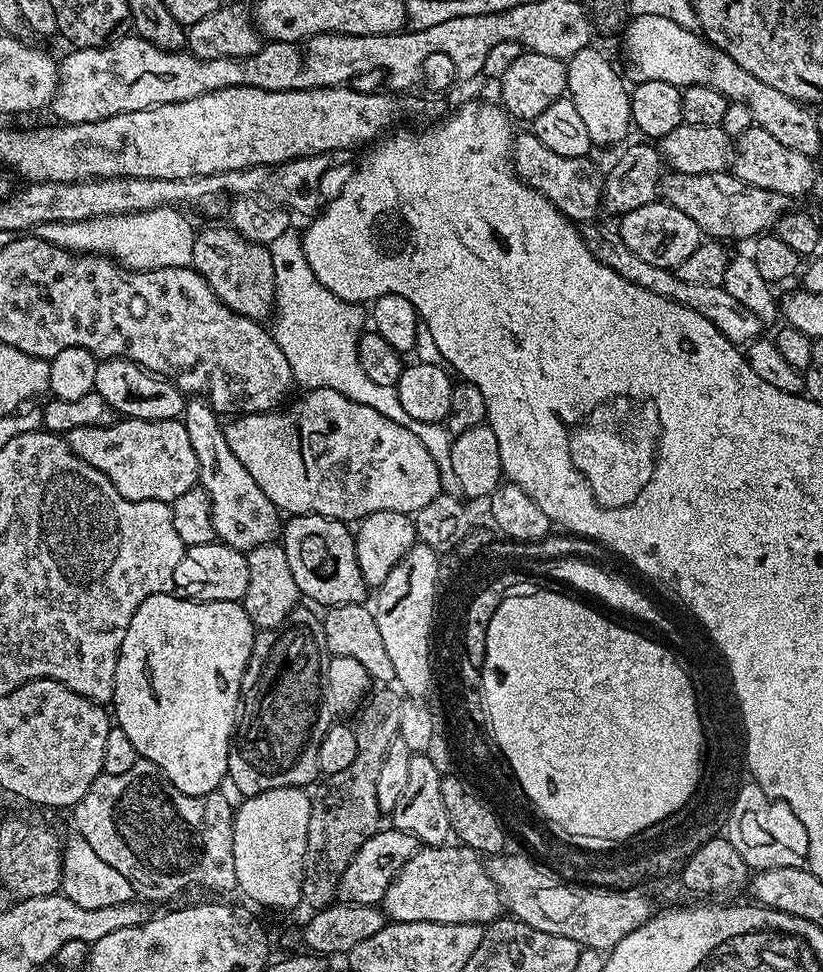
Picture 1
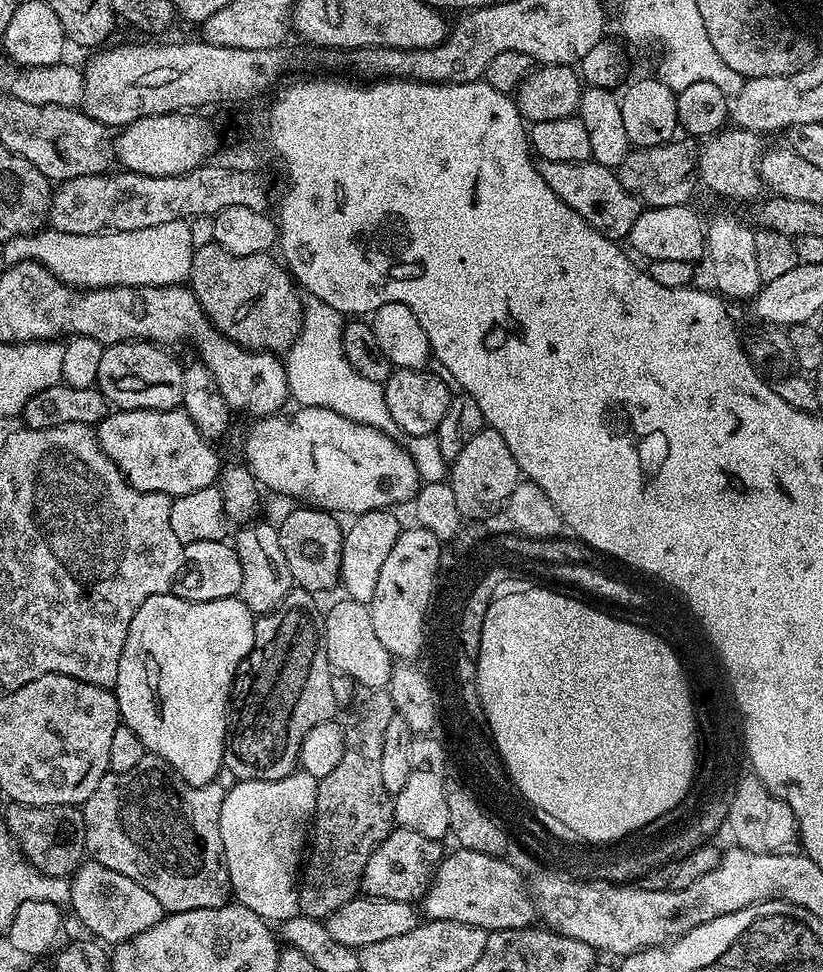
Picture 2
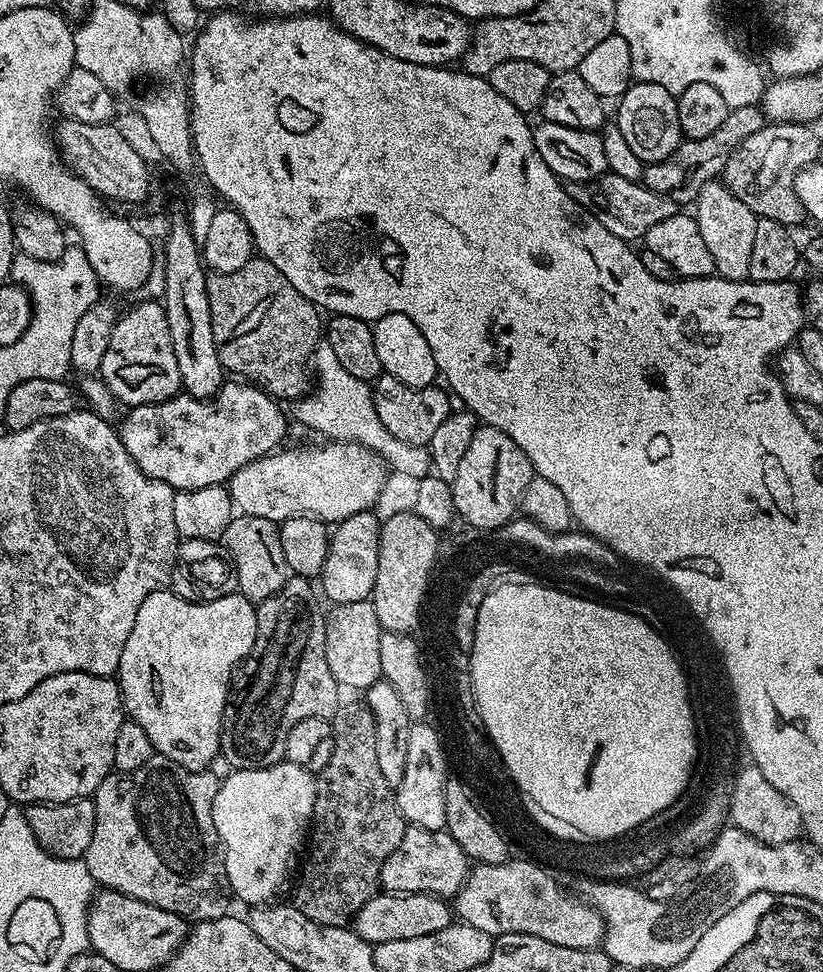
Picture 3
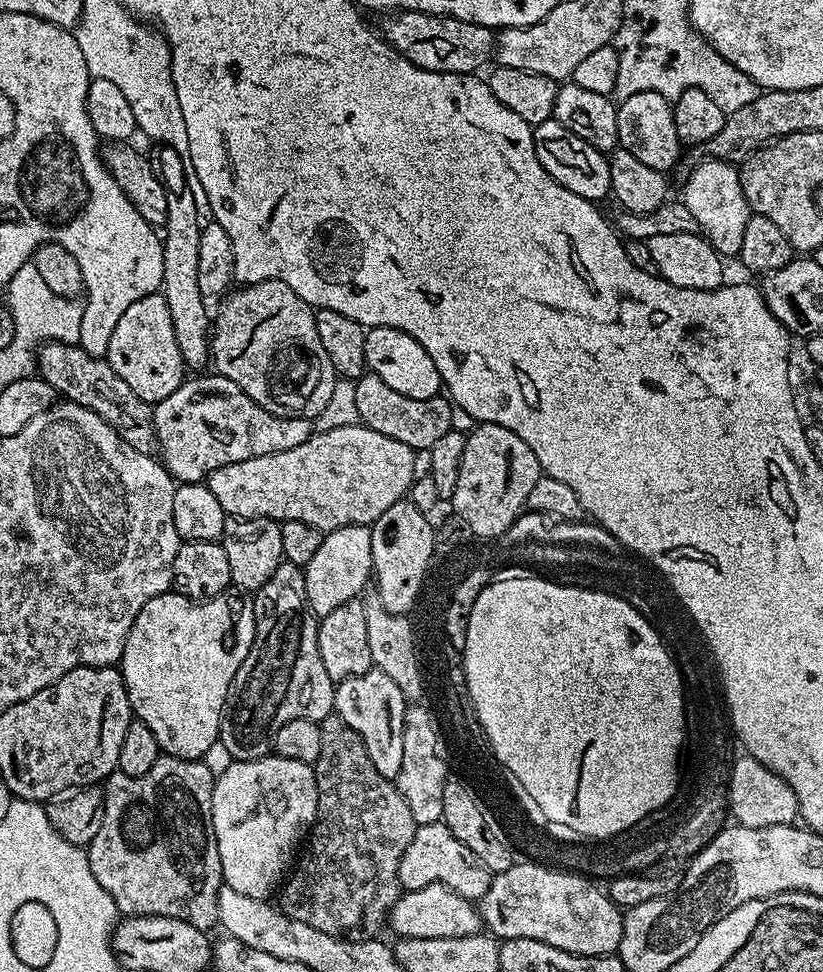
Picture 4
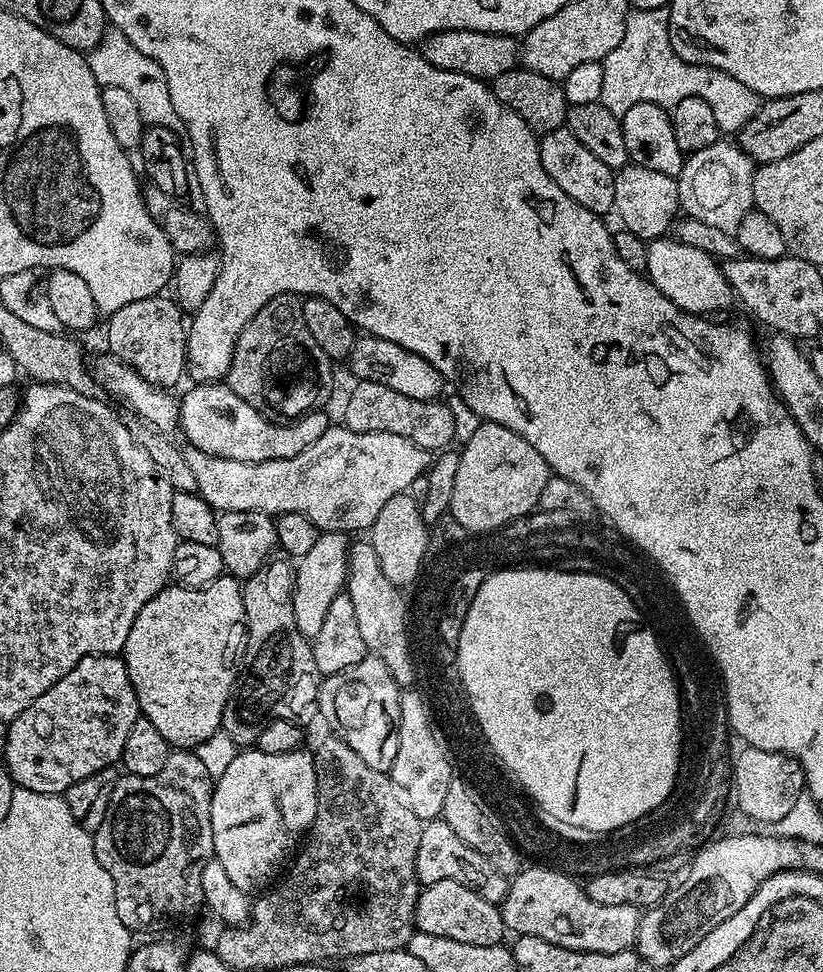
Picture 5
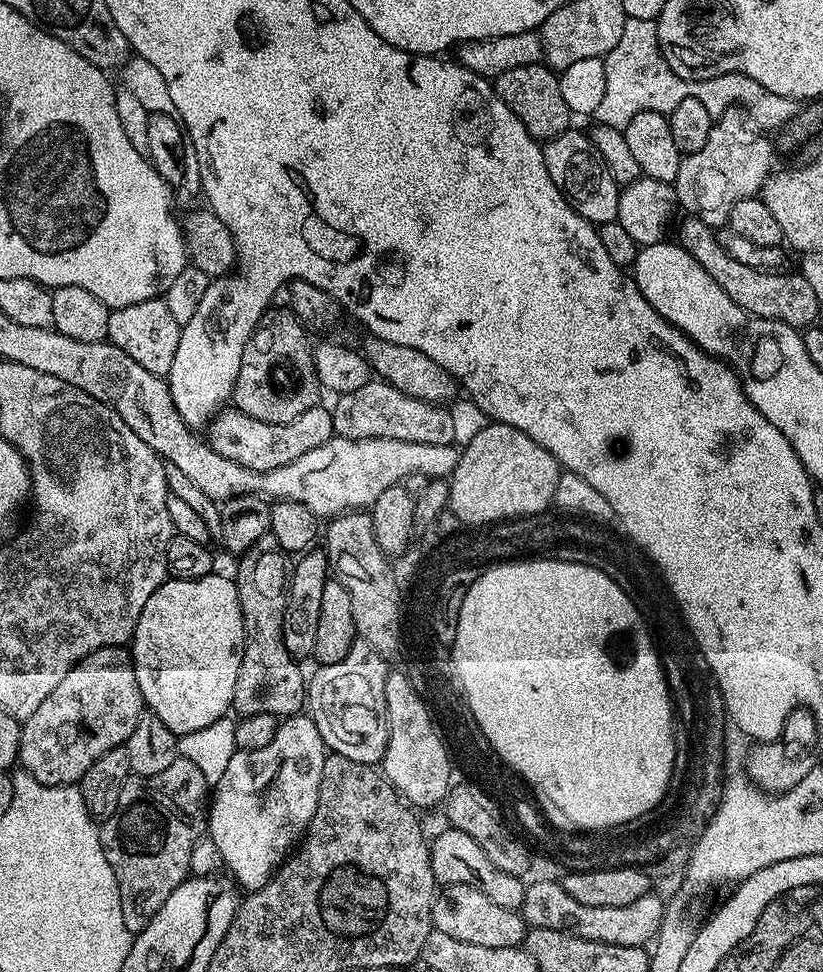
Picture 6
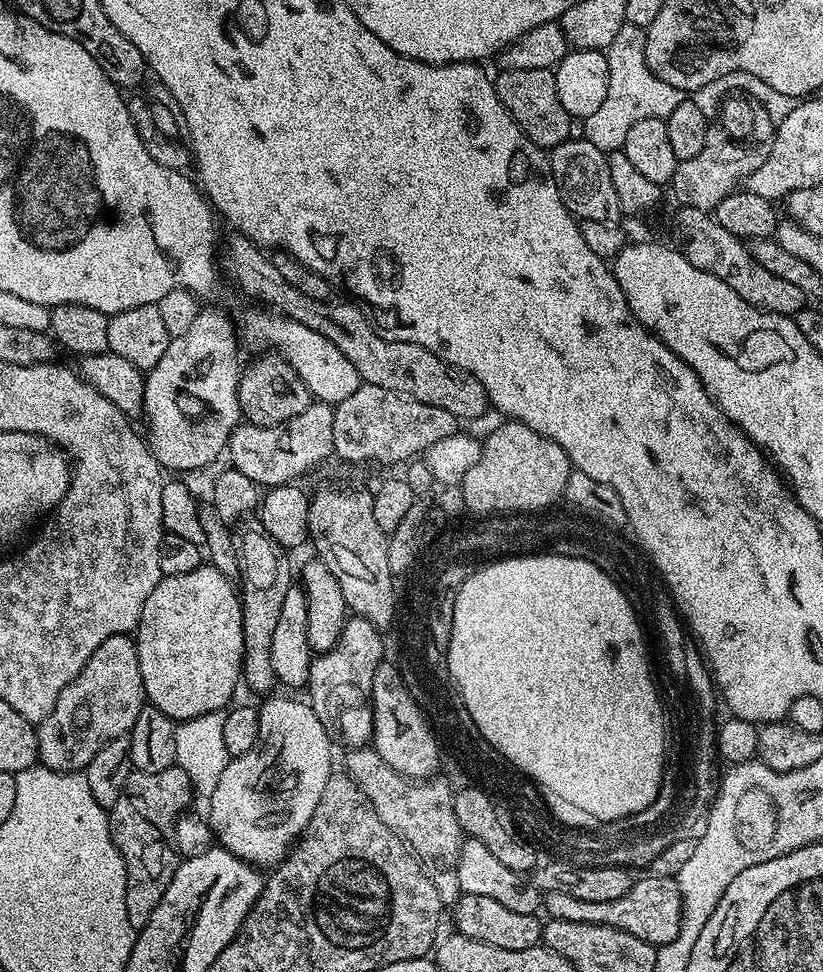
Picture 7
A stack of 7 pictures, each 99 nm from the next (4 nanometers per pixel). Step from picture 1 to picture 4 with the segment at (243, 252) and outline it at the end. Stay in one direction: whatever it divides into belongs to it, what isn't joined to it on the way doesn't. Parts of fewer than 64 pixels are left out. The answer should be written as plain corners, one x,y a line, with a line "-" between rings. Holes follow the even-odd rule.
263,280
257,284
246,284
229,291
219,301
220,313
215,313
214,327
210,332
210,364
219,375
230,378
239,388
262,410
270,410
270,414
282,418
302,418
315,421
322,410
326,410
326,402
330,402
330,394
334,394
337,374
318,338
316,314
308,304
286,282
281,280

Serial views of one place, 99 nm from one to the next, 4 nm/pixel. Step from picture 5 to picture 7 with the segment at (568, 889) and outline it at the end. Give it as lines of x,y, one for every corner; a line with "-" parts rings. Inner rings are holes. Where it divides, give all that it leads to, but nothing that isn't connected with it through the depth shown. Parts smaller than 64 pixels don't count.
646,876
633,879
630,890
622,894
622,898
614,898
612,902
582,902
582,898
574,898
571,894
554,894
545,892
542,896
542,908
551,919
566,922
590,922
594,926
614,926
618,930
626,930
626,934
634,934
634,938
642,938
642,942
654,945
669,944
678,938
682,922
682,894
678,890
675,879
670,876

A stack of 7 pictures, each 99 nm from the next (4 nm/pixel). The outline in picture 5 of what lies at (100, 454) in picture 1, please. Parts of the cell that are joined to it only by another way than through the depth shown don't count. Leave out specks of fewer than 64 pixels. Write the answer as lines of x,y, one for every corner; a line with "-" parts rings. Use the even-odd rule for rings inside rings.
193,383
191,387
192,389
184,397
181,395
178,400
180,405
178,428
181,433
184,431
187,443
191,447
211,456
238,462
270,462
278,458
294,458
294,454
302,454
306,446
314,446
314,442
318,442
318,438
322,438
322,434
326,434
326,430
330,427
327,411
324,410
308,412
291,422
277,422
267,420
262,413
254,410
254,406
250,406
250,402
242,402
242,398
238,398
238,394
234,394
234,390
230,390
227,383

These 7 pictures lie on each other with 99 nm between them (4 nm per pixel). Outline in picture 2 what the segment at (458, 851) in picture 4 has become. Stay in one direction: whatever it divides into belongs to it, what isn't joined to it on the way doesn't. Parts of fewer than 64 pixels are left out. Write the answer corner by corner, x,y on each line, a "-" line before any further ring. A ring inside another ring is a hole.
393,827
392,833
376,847
374,854
366,862
366,870
360,879
360,886
365,896
390,898
391,900
417,901
423,897
432,876
442,859
441,841
422,838
414,830

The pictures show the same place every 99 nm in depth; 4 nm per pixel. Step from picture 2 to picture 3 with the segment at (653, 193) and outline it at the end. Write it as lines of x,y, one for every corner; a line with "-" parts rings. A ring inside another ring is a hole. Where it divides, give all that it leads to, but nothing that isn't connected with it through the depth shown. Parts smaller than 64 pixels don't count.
757,105
738,106
729,110
726,122
722,122
722,126
714,130
714,134
701,140
681,139
678,150
674,150
670,158
662,158
662,162
647,165
643,169
644,187
670,198
677,206
691,205
698,198
702,186
706,186
723,173
730,154
734,154
734,150
742,146
742,142
746,142
750,134
758,134
758,130
762,130
765,123
766,117

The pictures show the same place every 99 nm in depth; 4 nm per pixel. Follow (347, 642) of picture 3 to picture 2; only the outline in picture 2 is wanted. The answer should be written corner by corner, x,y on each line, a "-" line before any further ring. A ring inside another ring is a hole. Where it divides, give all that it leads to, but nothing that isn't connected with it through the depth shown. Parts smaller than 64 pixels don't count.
340,598
332,609
323,613
324,617
324,645
328,662
337,673
351,678
360,688
387,688
394,657
382,646
381,639
374,630
372,609
367,604

